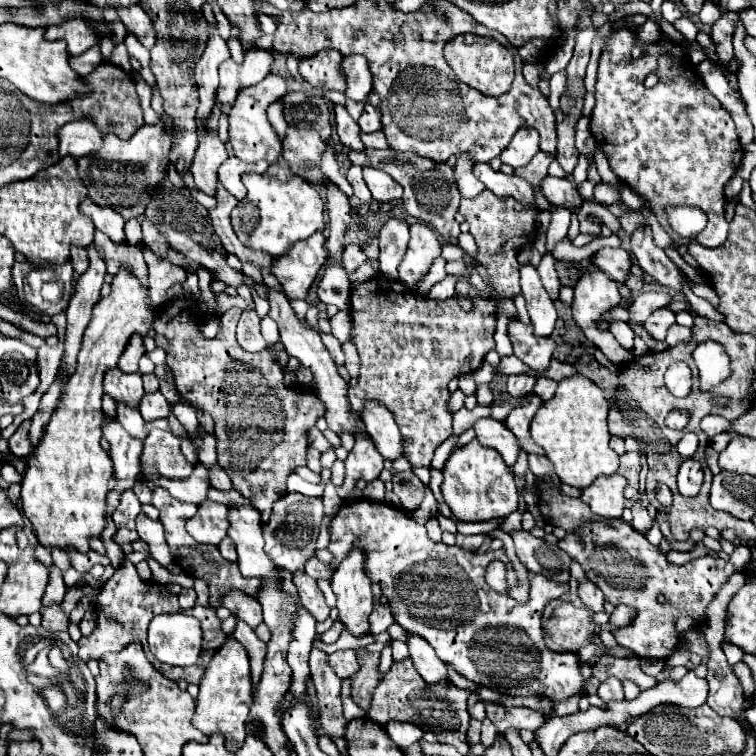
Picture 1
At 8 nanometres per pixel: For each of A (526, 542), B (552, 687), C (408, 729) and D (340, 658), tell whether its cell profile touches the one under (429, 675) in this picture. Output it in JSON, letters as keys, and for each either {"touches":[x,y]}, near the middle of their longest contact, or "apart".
{"A":"apart","B":{"touches":[430,645]},"C":"apart","D":"apart"}

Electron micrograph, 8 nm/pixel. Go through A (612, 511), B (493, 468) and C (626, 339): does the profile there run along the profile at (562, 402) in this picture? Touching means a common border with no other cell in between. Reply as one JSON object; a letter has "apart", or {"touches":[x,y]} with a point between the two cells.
{"A":{"touches":[597,478]},"B":"apart","C":"apart"}

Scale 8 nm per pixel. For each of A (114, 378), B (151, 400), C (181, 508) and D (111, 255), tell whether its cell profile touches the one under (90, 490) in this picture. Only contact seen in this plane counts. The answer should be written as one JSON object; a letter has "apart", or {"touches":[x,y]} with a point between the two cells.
{"A":{"touches":[104,376]},"B":"apart","C":"apart","D":{"touches":[132,273]}}

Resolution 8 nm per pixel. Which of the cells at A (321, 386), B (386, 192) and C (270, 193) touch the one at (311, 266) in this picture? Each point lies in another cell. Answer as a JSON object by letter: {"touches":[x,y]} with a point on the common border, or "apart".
{"A":{"touches":[287,296]},"B":"apart","C":{"touches":[310,236]}}

